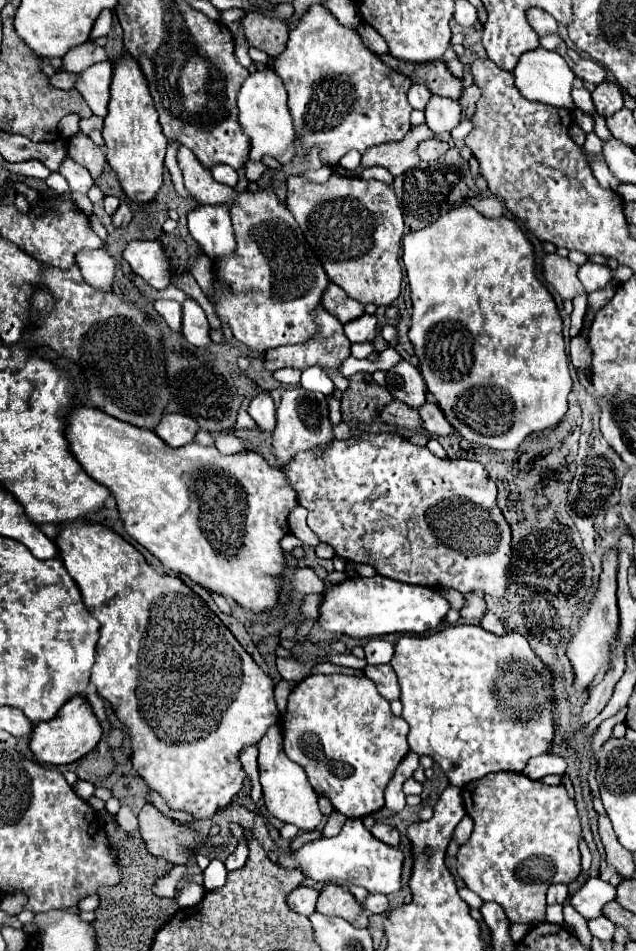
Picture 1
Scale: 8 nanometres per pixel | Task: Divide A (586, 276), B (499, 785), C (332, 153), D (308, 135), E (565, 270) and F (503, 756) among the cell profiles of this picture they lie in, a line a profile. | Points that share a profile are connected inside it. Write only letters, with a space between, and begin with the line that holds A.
A
B
C D
E
F

